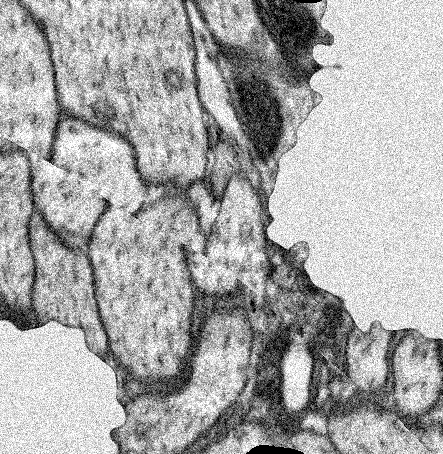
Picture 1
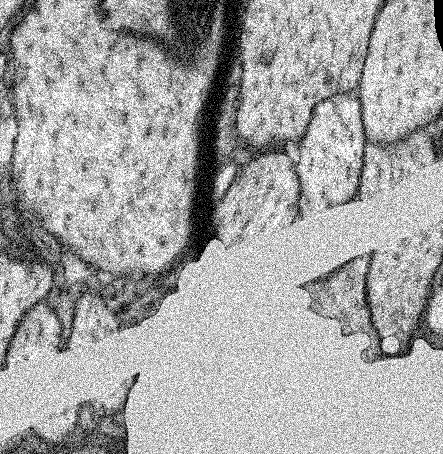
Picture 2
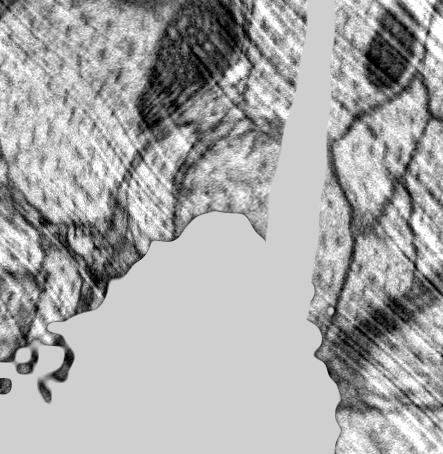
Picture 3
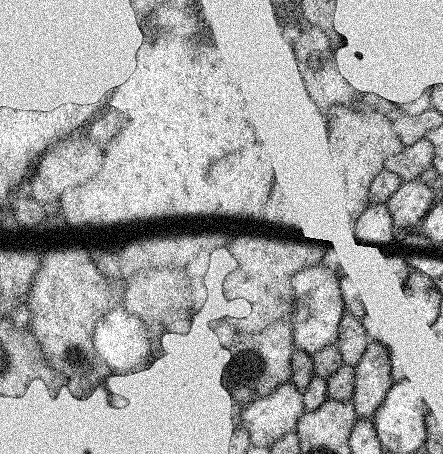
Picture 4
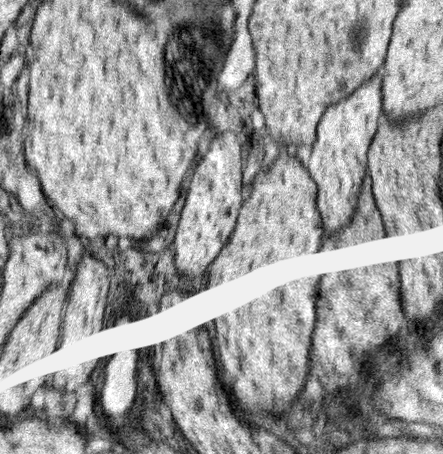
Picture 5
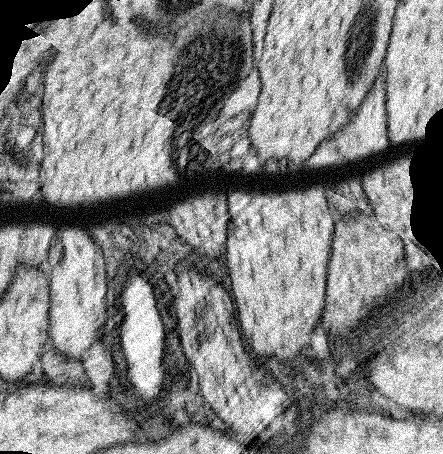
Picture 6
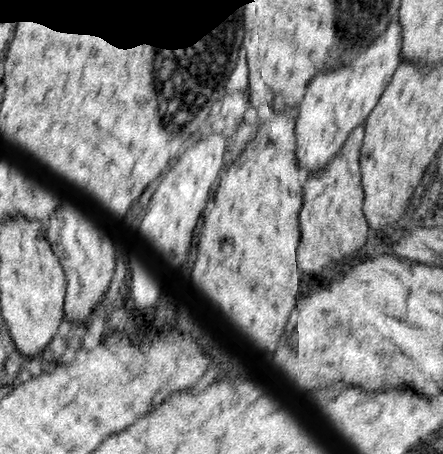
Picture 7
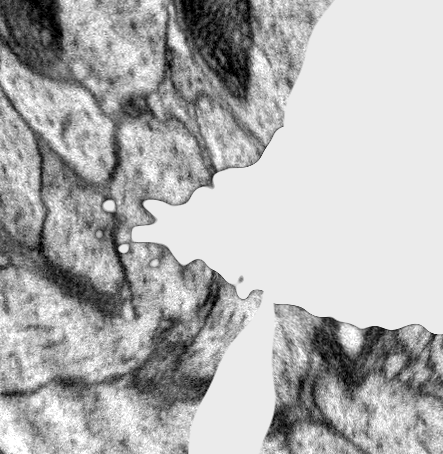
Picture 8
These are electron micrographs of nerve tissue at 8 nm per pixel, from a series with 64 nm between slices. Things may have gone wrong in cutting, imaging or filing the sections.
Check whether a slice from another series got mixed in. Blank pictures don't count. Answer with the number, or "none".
4

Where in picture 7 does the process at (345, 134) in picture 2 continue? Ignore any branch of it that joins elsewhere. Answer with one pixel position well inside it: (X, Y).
(337, 104)

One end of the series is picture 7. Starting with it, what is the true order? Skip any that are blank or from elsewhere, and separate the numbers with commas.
7, 8, 3, 6, 5, 1, 2

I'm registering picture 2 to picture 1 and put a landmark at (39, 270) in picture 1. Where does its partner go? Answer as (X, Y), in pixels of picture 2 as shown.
(358, 286)

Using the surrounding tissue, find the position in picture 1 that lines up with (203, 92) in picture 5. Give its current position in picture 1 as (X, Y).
(252, 127)

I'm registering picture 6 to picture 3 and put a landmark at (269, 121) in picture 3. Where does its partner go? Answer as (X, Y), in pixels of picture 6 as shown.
(277, 144)

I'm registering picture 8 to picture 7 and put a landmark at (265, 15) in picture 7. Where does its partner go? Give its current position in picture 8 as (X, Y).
(142, 12)

